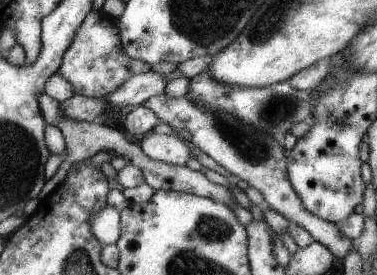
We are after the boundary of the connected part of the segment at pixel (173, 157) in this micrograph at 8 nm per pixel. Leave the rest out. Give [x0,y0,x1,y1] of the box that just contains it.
[139,131,192,165]

